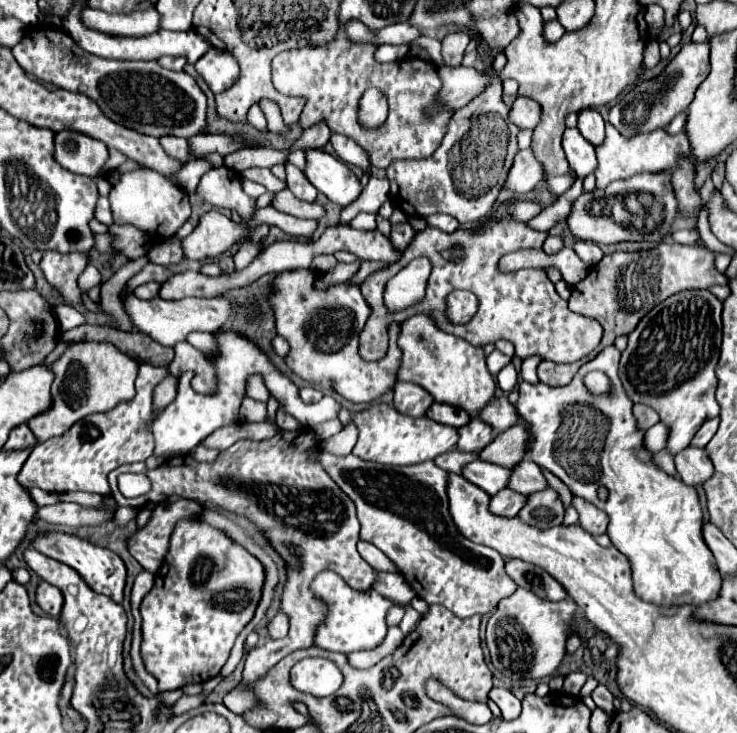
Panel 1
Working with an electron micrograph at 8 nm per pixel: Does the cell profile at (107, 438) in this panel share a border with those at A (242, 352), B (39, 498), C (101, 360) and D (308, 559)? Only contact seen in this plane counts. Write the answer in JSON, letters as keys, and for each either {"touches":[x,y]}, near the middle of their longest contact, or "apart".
{"A":{"touches":[152,434]},"B":{"touches":[43,489]},"C":{"touches":[99,412]},"D":{"touches":[117,468]}}

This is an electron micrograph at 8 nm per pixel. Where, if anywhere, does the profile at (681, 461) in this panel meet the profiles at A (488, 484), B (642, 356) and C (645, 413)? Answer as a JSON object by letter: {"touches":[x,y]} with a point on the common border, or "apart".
{"A":"apart","B":{"touches":[682,449]},"C":"apart"}

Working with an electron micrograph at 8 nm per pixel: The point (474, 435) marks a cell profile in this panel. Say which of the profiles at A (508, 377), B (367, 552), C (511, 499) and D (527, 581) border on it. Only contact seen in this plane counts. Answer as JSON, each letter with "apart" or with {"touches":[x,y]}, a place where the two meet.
{"A":"apart","B":"apart","C":"apart","D":"apart"}

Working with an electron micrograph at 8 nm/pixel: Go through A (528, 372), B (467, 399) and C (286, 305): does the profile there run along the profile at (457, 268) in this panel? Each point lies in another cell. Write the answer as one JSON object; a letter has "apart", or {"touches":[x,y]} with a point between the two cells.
{"A":{"touches":[533,355]},"B":{"touches":[447,331]},"C":{"touches":[365,326]}}

